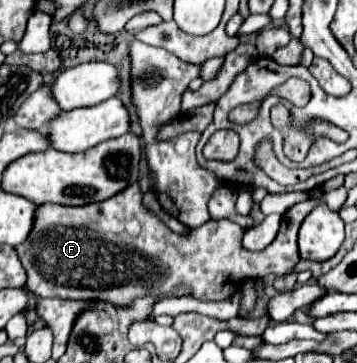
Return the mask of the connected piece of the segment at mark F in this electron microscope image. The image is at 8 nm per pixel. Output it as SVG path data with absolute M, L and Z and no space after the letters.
M139 184L129 186L123 194L115 194L103 202L87 206L61 206L61 204L43 204L35 210L35 226L27 236L23 246L17 246L19 260L27 272L27 290L41 298L71 298L71 300L105 300L113 304L129 304L139 296L147 294L167 294L173 292L179 284L187 284L193 290L197 300L225 300L247 276L267 276L277 274L285 276L299 262L297 250L297 230L303 218L317 206L317 200L303 200L291 206L281 220L281 230L273 244L263 250L263 254L253 254L241 248L241 228L237 222L209 220L203 226L191 230L189 236L179 236L169 230L151 210L143 206L143 192Z

